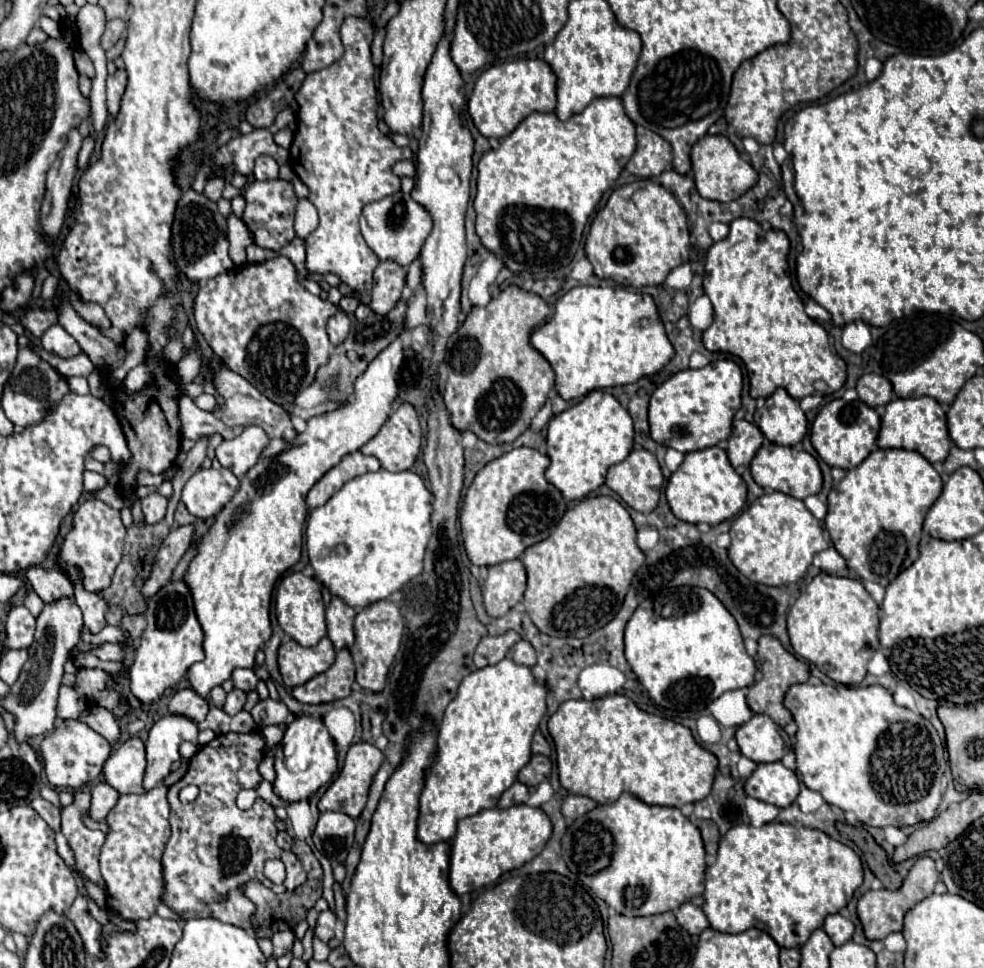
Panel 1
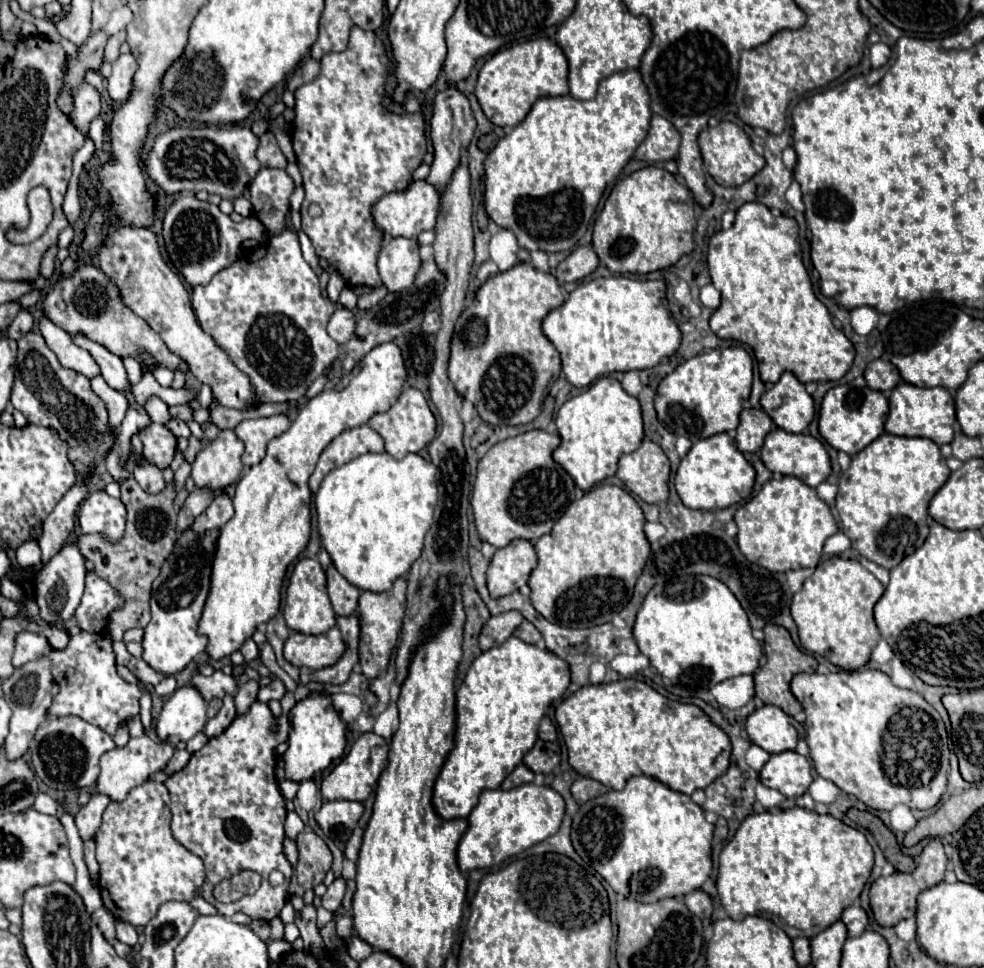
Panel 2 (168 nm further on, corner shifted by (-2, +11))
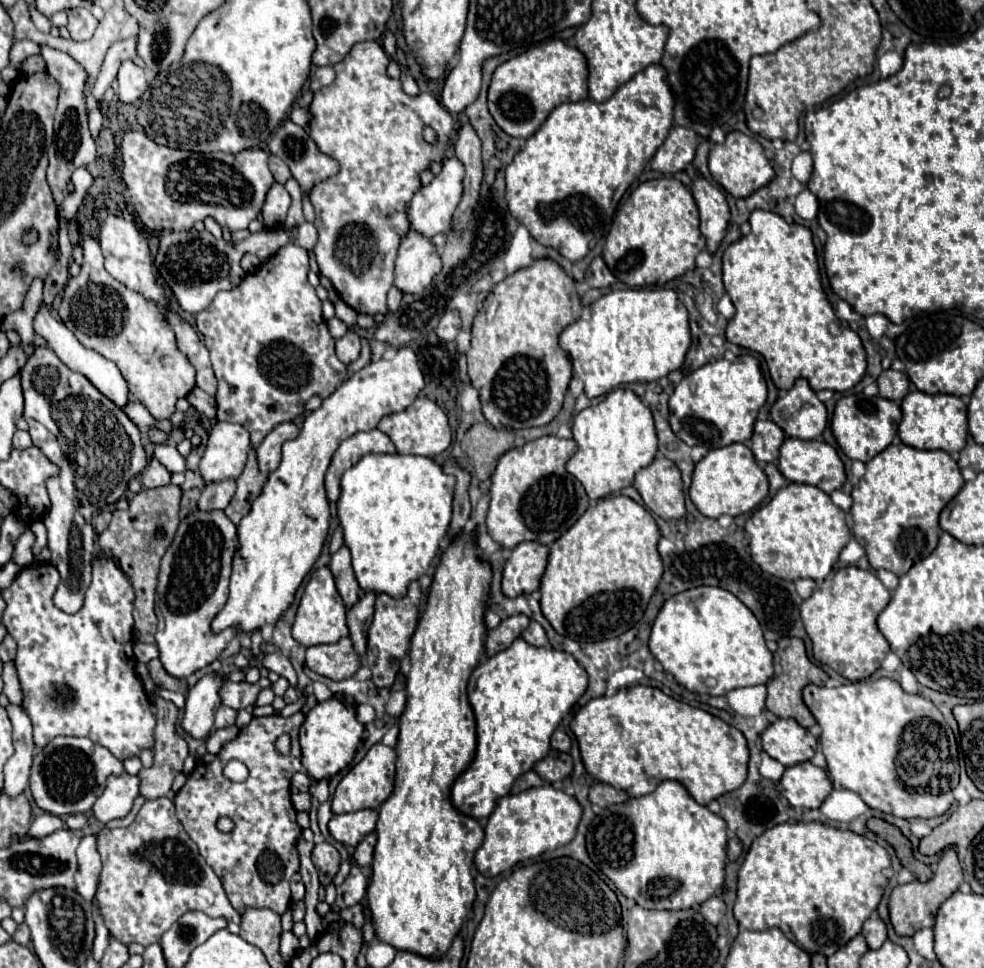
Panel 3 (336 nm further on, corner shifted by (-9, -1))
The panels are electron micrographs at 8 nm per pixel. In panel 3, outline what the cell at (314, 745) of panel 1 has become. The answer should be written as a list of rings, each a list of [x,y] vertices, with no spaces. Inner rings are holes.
[[[337,696],[325,702],[319,702],[305,716],[303,728],[299,732],[301,750],[303,750],[303,766],[315,780],[335,776],[339,770],[351,764],[361,736],[363,736],[363,724],[357,720],[357,710],[353,702],[341,700]]]

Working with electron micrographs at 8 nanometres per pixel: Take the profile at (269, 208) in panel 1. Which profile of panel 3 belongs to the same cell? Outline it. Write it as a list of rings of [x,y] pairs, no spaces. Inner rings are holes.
[[[275,182],[267,192],[267,200],[263,204],[263,224],[267,228],[281,228],[287,218],[289,206],[291,206],[289,192],[285,190],[283,184]]]

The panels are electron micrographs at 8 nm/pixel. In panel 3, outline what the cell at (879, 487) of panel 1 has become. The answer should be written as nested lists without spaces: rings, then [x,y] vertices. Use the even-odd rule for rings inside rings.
[[[903,442],[887,446],[881,454],[877,454],[871,462],[867,462],[865,476],[855,484],[851,496],[851,516],[853,516],[853,536],[857,542],[865,544],[867,558],[875,570],[885,568],[895,572],[897,576],[905,574],[915,562],[927,558],[937,542],[939,542],[939,514],[945,504],[961,490],[965,484],[957,462],[943,450],[917,450]]]

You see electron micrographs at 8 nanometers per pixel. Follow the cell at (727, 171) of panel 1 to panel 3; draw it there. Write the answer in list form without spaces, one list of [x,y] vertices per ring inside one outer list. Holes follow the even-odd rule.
[[[729,132],[723,144],[713,144],[709,152],[709,172],[733,198],[747,198],[775,178],[775,170],[767,160],[763,146],[743,132]]]

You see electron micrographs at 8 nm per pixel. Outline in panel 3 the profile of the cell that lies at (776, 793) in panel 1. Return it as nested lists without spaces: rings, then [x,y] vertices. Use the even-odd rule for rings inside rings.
[[[801,762],[785,770],[779,780],[779,790],[795,808],[819,808],[831,794],[833,784],[823,768]]]

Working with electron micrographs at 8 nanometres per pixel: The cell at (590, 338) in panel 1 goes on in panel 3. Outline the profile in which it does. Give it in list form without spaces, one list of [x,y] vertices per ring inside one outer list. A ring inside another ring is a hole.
[[[613,290],[589,306],[589,318],[569,324],[559,342],[571,354],[573,370],[585,382],[585,394],[599,398],[621,384],[655,382],[681,368],[691,346],[689,314],[675,290]]]

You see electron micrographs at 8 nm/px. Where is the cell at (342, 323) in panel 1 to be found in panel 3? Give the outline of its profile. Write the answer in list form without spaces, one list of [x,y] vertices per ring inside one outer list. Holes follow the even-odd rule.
[[[349,330],[341,340],[337,340],[337,358],[343,364],[351,364],[359,358],[361,352],[361,342],[359,342],[359,334],[355,330]]]

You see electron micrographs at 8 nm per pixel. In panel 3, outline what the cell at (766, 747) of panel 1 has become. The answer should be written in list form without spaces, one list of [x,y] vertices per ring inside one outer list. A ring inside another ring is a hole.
[[[793,718],[775,720],[761,736],[763,750],[783,766],[795,766],[815,756],[817,738]]]

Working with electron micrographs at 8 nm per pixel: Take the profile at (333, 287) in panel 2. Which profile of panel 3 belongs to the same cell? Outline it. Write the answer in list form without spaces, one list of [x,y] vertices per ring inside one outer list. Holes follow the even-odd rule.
[[[335,316],[335,318],[331,318],[331,320],[327,320],[327,326],[329,326],[329,332],[331,332],[331,336],[335,338],[335,340],[339,340],[339,338],[343,338],[345,334],[347,334],[347,326]]]

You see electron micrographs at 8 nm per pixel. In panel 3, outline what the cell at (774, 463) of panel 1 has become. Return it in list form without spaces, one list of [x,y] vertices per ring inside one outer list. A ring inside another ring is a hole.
[[[785,438],[783,446],[781,446],[781,456],[779,456],[779,470],[787,480],[817,486],[827,494],[831,494],[833,490],[839,490],[845,484],[845,466],[837,454],[837,450],[823,440]]]

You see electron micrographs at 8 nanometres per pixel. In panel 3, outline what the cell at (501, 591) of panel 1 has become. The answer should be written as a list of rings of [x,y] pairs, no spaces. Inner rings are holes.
[[[521,542],[513,548],[503,570],[503,594],[521,596],[539,590],[541,576],[547,568],[549,548],[539,542]]]

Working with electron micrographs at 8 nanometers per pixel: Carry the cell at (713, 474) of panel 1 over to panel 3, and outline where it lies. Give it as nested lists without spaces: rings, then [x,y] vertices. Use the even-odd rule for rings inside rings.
[[[729,444],[723,448],[713,448],[701,462],[697,462],[693,472],[693,484],[689,496],[701,514],[709,518],[719,518],[723,514],[739,516],[753,510],[769,492],[769,480],[765,472],[757,466],[753,452],[745,444]]]

